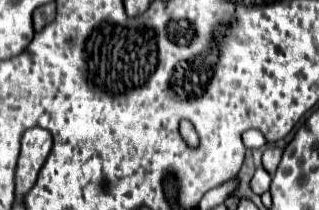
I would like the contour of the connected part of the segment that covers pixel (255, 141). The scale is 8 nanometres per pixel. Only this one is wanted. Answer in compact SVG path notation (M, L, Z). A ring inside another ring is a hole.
M247 130L247 132L243 134L243 142L245 142L247 148L261 148L261 146L267 144L265 136L263 136L259 130Z

